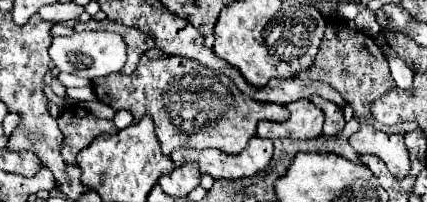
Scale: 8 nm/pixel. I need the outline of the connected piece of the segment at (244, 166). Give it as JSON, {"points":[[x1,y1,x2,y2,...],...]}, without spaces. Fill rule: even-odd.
{"points":[[254,137,248,147,240,155,224,155,224,151,216,149,176,149,172,151,170,159,176,167,196,161,202,173,212,175,214,179,236,179,236,177,250,177,258,171,266,169,272,159,272,141]]}

